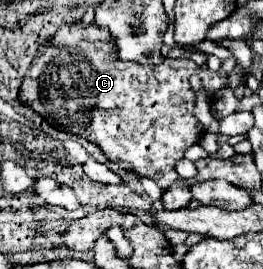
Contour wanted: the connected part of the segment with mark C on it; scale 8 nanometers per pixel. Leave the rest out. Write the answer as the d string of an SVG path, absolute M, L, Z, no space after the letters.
M81 22L63 24L55 36L39 46L39 54L35 56L29 72L23 76L19 86L19 104L33 108L39 116L43 116L53 128L69 134L83 136L85 140L97 144L103 154L117 162L123 170L133 172L137 176L147 176L157 182L161 190L169 190L171 184L179 178L175 172L175 162L183 158L183 152L197 144L203 136L203 126L195 118L195 94L189 84L189 76L197 74L203 82L203 88L209 98L223 88L235 90L243 80L243 70L237 66L229 74L211 72L199 68L193 60L163 60L159 66L143 66L137 62L121 62L119 54L115 54L115 42L111 42L111 32L103 30L95 24L83 26Z

